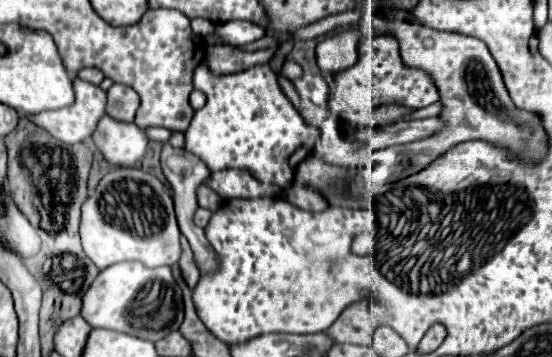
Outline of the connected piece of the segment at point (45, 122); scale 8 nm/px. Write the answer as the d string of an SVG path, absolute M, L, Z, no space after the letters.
M79 78L73 80L75 86L75 104L61 110L41 112L31 116L31 120L45 128L53 138L65 144L79 144L93 136L101 116L105 116L107 94L89 82Z

